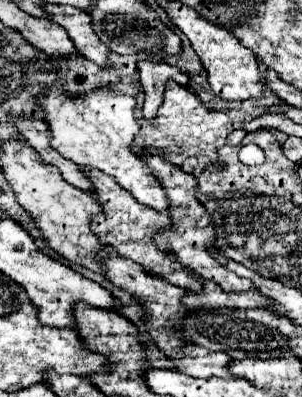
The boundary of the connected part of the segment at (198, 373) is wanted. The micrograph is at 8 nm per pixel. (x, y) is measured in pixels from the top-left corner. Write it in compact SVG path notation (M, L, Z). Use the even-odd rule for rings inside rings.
M189 345L185 359L173 361L173 363L179 371L183 371L187 375L193 375L193 377L205 377L205 379L223 377L223 379L229 379L229 377L235 377L229 371L231 361L233 359L223 355L223 353L211 353L205 347Z

